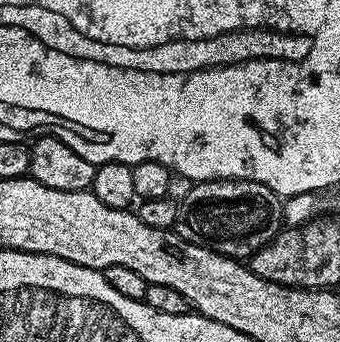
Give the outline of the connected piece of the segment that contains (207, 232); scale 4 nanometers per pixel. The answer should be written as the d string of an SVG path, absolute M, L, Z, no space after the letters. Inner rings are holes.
M200 181L178 202L173 232L225 257L248 259L282 232L283 198L255 181Z

